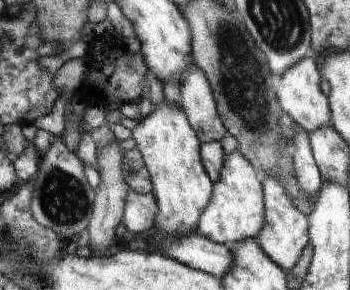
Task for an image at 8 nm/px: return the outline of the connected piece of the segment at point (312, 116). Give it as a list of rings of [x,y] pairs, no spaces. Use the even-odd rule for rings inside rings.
[[[305,57],[293,65],[276,81],[278,85],[277,99],[281,105],[281,111],[293,118],[298,127],[307,133],[333,124],[332,113],[329,113],[330,105],[327,105],[327,97],[319,89],[319,81],[321,81],[321,75],[319,75],[317,63],[309,57]]]

